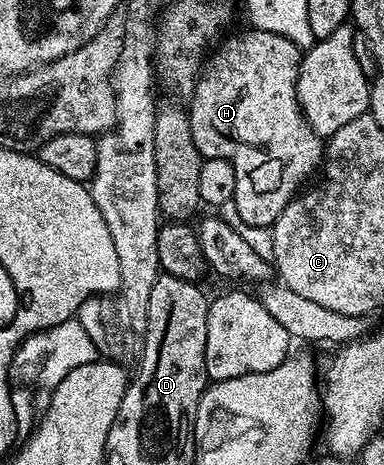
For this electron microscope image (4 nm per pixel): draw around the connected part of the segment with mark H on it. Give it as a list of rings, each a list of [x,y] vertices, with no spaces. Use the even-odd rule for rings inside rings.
[[[254,28],[225,38],[210,51],[203,63],[201,77],[196,81],[195,93],[189,98],[193,144],[197,144],[197,152],[203,158],[230,158],[237,176],[233,199],[237,216],[250,226],[270,228],[291,199],[304,189],[303,181],[320,169],[325,142],[307,123],[307,117],[299,107],[299,97],[295,94],[301,48],[293,44],[293,40],[285,40],[285,36]]]

